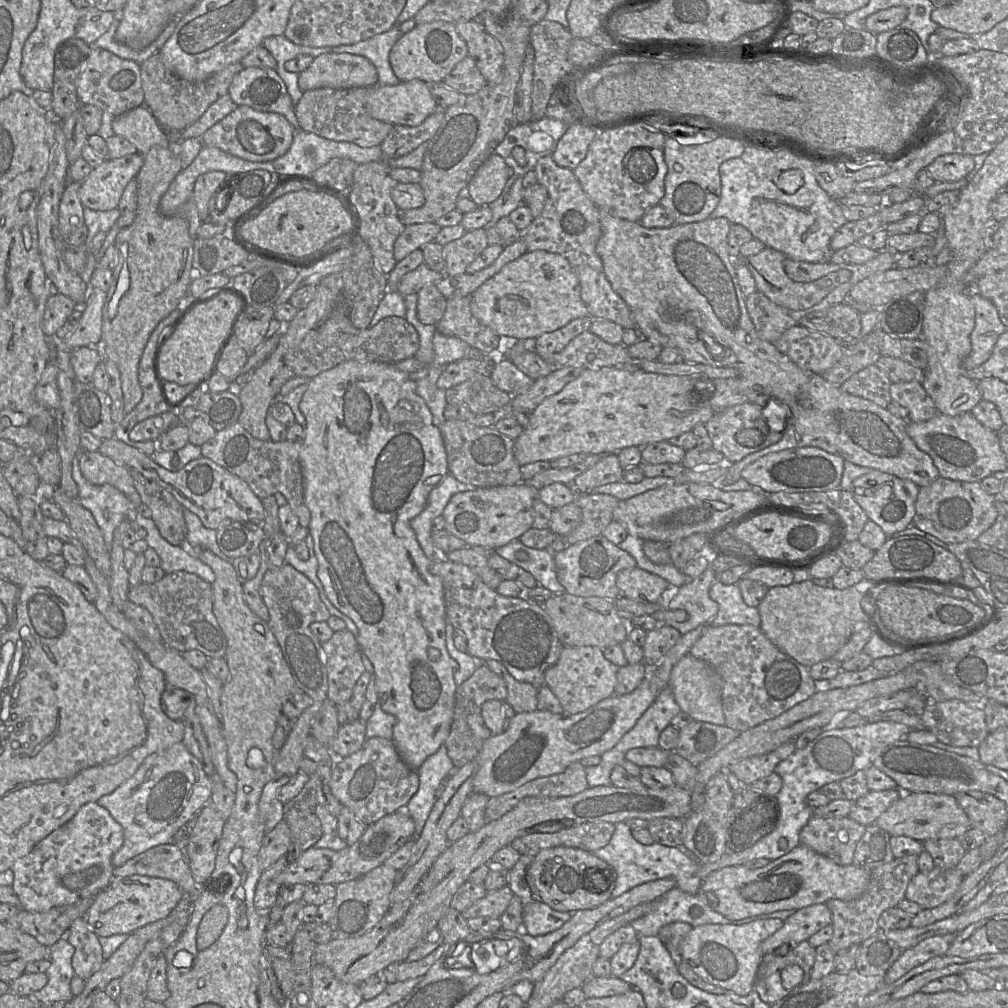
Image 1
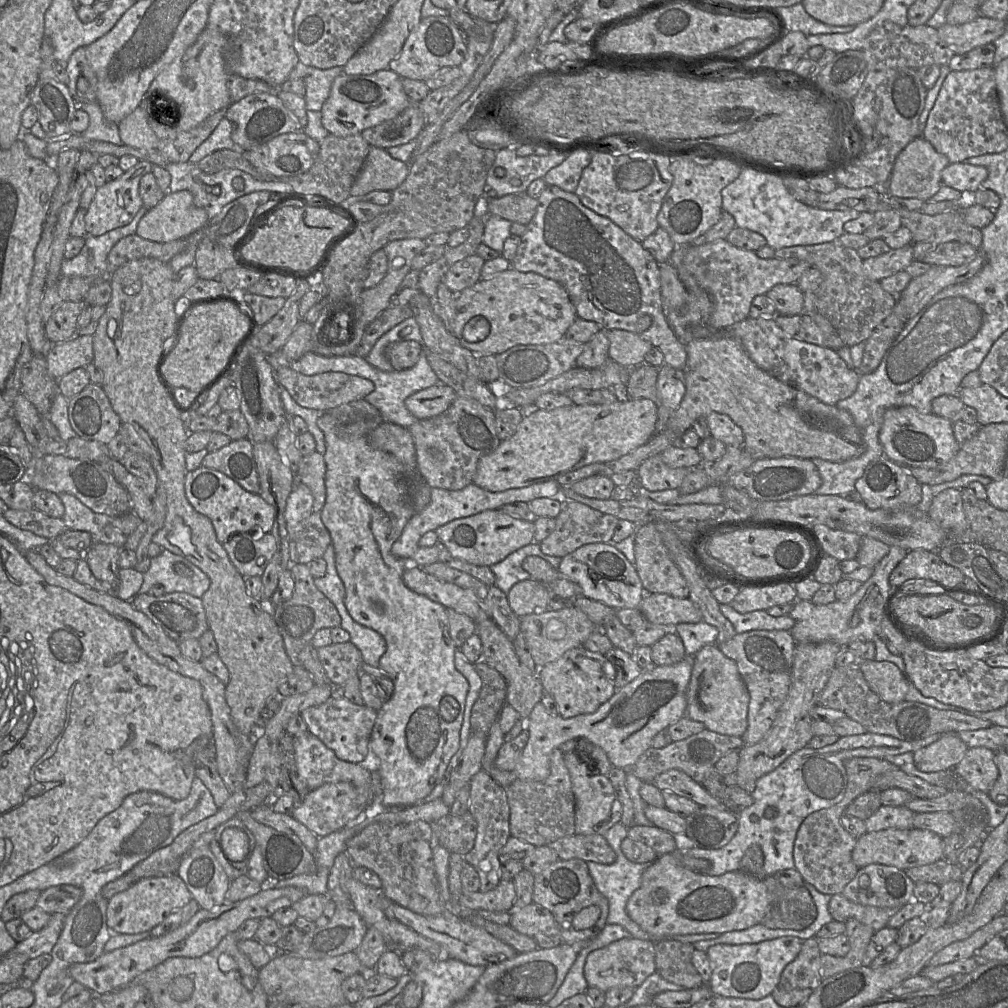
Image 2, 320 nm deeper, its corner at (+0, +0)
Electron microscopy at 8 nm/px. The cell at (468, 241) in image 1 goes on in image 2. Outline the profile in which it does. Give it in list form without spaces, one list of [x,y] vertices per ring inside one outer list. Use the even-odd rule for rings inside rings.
[[[478,254],[468,256],[450,267],[443,281],[453,293],[460,293],[481,279],[484,262]]]

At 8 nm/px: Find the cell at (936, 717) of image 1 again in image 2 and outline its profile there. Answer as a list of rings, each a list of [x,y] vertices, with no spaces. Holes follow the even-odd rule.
[[[985,747],[968,748],[953,770],[970,790],[984,793],[989,793],[999,775],[995,752]]]

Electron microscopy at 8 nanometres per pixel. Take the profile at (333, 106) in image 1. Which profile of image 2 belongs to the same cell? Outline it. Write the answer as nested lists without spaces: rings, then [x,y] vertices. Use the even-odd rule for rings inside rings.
[[[411,103],[391,120],[367,128],[361,132],[371,145],[383,149],[415,140],[425,127],[425,117],[418,103]]]

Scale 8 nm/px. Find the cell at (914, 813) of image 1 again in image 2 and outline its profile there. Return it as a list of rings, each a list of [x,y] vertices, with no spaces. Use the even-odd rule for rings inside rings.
[[[913,827],[867,832],[857,839],[852,860],[858,868],[870,864],[894,866],[906,871],[909,868],[934,863],[943,858],[943,838],[936,833]]]

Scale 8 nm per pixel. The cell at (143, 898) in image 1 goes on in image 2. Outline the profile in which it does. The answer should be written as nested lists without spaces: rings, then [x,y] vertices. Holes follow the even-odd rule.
[[[176,874],[144,878],[108,899],[107,926],[116,934],[150,933],[172,912],[186,906],[192,898],[186,884]]]

